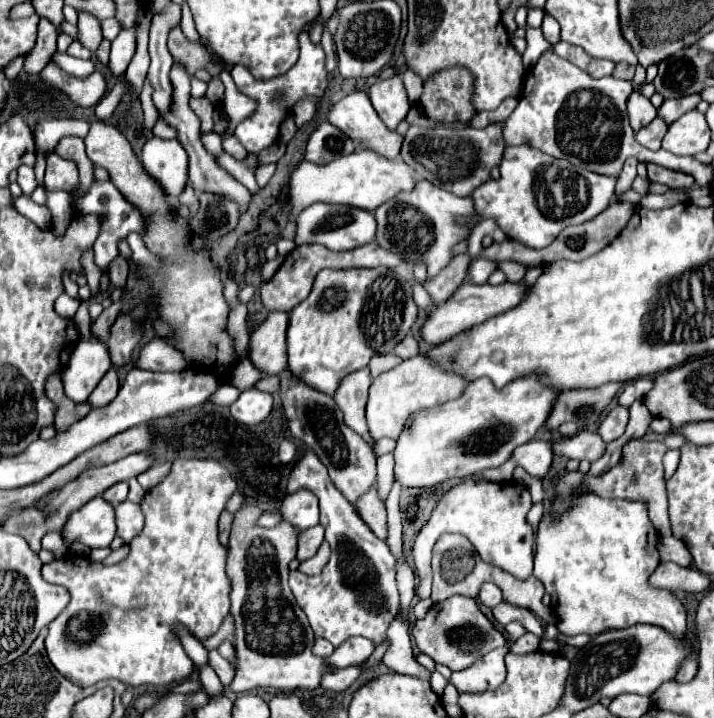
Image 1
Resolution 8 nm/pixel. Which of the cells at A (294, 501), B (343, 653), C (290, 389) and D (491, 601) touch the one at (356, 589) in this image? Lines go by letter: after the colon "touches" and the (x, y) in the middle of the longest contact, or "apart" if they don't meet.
A: touches (312, 493)
B: touches (358, 635)
C: touches (328, 474)
D: apart

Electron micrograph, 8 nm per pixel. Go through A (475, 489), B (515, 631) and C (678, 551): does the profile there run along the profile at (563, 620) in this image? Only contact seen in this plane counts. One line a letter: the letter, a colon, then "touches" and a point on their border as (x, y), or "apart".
A: touches (534, 552)
B: apart
C: touches (658, 550)

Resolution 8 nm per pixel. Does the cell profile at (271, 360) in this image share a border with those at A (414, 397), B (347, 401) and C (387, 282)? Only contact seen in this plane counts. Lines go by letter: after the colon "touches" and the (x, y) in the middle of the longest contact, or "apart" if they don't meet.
A: apart
B: apart
C: touches (285, 340)

